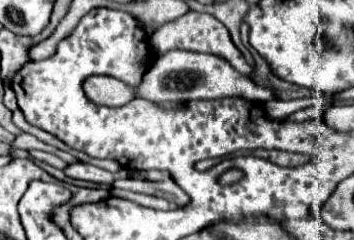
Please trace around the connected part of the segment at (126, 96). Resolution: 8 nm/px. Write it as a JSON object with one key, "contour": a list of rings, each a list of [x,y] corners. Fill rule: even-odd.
{"contour":[[[94,75],[83,83],[87,98],[103,106],[123,106],[133,98],[133,88],[111,76]]]}

